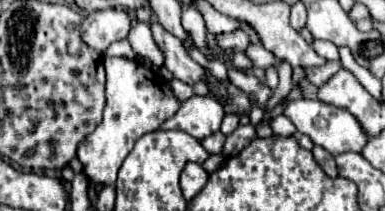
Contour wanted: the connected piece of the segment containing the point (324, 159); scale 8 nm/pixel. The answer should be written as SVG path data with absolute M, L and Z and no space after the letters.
M313 147L313 157L329 177L337 177L337 165L335 165L335 157L331 153L327 153L323 147Z

